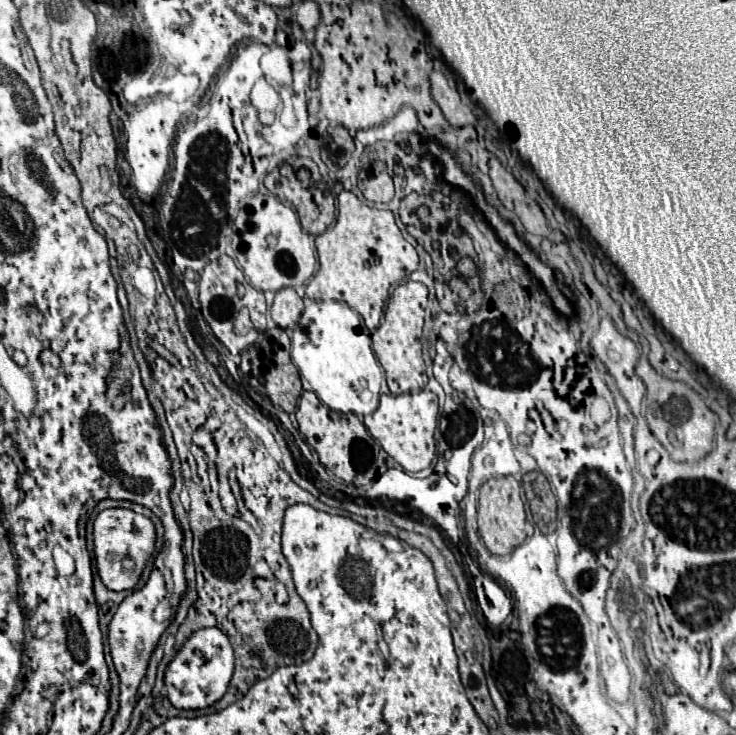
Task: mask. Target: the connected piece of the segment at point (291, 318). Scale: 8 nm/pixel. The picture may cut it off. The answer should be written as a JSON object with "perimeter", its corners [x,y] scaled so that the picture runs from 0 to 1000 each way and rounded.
{"perimeter":[[[390,390],[374,399],[374,410],[368,415],[368,434],[387,450],[395,453],[406,429],[412,423],[412,407],[401,399],[401,393]]]}

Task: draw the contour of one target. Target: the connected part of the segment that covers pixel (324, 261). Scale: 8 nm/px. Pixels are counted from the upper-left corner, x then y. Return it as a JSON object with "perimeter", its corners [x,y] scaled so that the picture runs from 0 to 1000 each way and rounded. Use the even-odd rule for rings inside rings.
{"perimeter":[[[474,260],[461,263],[458,284],[455,306],[428,322],[433,369],[414,390],[414,404],[466,410],[488,423],[499,448],[510,448],[529,401],[529,388],[564,369],[569,350],[561,333],[548,325],[531,287],[507,284]]]}

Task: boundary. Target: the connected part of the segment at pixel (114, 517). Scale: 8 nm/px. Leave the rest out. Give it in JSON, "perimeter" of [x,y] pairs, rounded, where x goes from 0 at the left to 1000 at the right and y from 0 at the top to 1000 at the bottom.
{"perimeter":[[[143,693],[132,701],[126,714],[129,731],[129,766],[140,796],[151,804],[181,801],[189,790],[200,761],[211,750],[211,714],[202,703],[189,701],[178,693]]]}

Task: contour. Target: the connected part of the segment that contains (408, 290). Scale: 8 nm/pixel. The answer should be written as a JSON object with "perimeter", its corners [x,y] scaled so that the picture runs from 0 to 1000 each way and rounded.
{"perimeter":[[[556,382],[542,388],[529,404],[518,445],[504,456],[507,478],[526,510],[526,527],[537,537],[556,535],[577,524],[575,521],[577,491],[572,483],[572,445],[575,445],[577,415],[580,415],[580,390],[575,385]]]}

